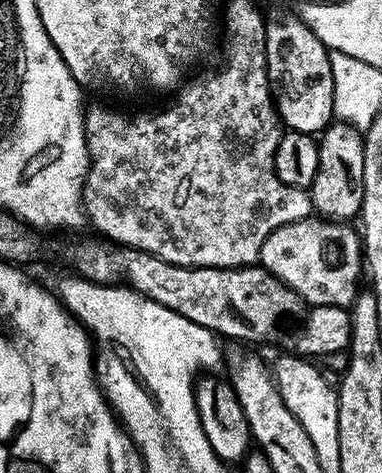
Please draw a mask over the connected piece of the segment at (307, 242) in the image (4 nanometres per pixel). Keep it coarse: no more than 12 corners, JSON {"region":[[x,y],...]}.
{"region":[[302,218],[264,240],[258,262],[306,304],[354,305],[359,231]]}

